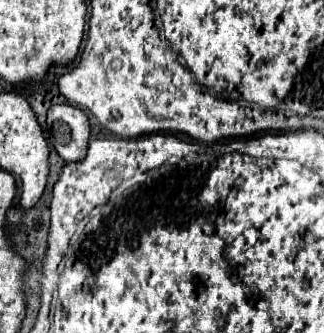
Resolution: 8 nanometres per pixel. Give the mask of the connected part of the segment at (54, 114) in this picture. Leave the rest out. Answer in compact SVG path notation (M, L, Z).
M71 104L53 106L47 114L47 128L49 142L65 162L79 162L81 158L85 158L89 120L81 108Z

